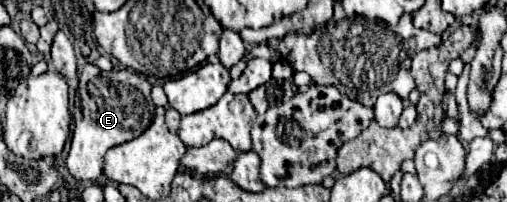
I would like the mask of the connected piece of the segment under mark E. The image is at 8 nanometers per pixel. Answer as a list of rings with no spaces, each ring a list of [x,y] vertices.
[[[84,65],[80,73],[82,119],[72,131],[72,147],[66,157],[66,169],[76,181],[96,181],[102,175],[102,157],[110,147],[140,137],[154,121],[156,105],[150,97],[152,85],[142,73],[120,69],[102,73],[96,65]]]

